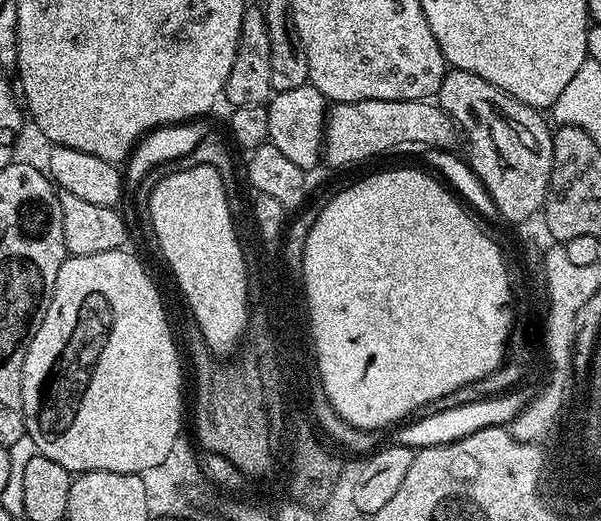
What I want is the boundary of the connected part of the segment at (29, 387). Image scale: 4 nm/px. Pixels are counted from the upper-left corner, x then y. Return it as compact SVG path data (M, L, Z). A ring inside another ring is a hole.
M116 248L110 252L103 254L87 254L86 256L69 256L63 262L63 266L59 266L59 278L55 278L55 290L51 298L51 306L47 306L47 314L43 318L43 322L39 326L39 330L31 338L29 349L25 355L23 362L23 370L21 371L21 397L23 398L23 414L25 415L25 431L31 438L35 440L40 455L51 458L51 462L59 462L59 466L63 466L70 474L80 474L82 472L122 472L123 474L140 474L151 470L151 466L159 466L159 462L163 462L163 458L167 458L167 454L171 450L171 446L175 446L175 442L182 435L181 432L181 360L177 357L177 344L173 341L173 332L169 329L169 320L165 317L165 304L161 301L161 296L157 293L157 288L153 285L153 280L149 277L149 272L129 253L129 250Z

